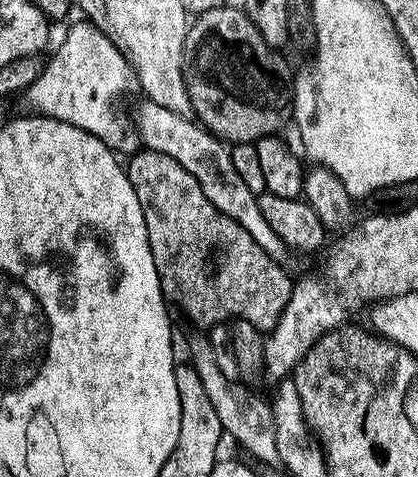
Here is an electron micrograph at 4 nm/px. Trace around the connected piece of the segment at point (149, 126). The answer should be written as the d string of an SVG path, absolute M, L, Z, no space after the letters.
M147 100L142 104L138 112L136 111L141 145L148 150L164 152L164 156L172 156L176 164L184 164L184 168L188 168L188 172L196 176L200 188L204 188L204 196L212 200L217 210L232 216L232 220L236 220L240 228L244 228L244 232L248 232L248 236L252 236L252 240L256 240L256 244L260 244L260 248L268 252L268 256L279 260L285 259L288 251L284 240L280 240L280 236L276 236L276 232L268 228L268 220L264 220L252 188L244 185L244 179L236 173L229 149L193 117L177 115L176 112L170 112Z

